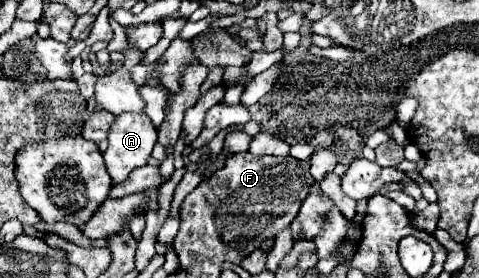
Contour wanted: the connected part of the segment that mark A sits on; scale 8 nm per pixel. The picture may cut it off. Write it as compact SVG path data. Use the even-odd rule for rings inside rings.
M120 113L108 131L104 161L114 183L124 181L132 169L146 165L158 131L144 113Z

